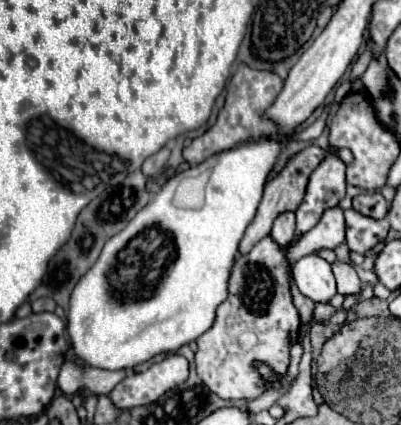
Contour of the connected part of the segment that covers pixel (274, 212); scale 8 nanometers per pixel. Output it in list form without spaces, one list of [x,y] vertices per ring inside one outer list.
[[[310,145],[310,147],[306,147],[304,151],[300,151],[296,157],[292,157],[290,163],[278,173],[276,179],[270,179],[270,181],[266,183],[266,187],[264,187],[264,197],[262,197],[262,201],[260,201],[258,213],[256,213],[254,221],[250,223],[250,227],[246,229],[244,239],[240,241],[240,253],[248,253],[262,237],[270,235],[272,223],[274,223],[274,219],[276,219],[280,213],[284,213],[284,211],[296,211],[296,207],[300,205],[300,201],[302,201],[302,197],[304,197],[304,193],[306,193],[306,185],[308,185],[310,173],[322,163],[322,159],[324,159],[326,155],[328,155],[326,149],[320,149],[320,147],[316,147],[316,145]]]

